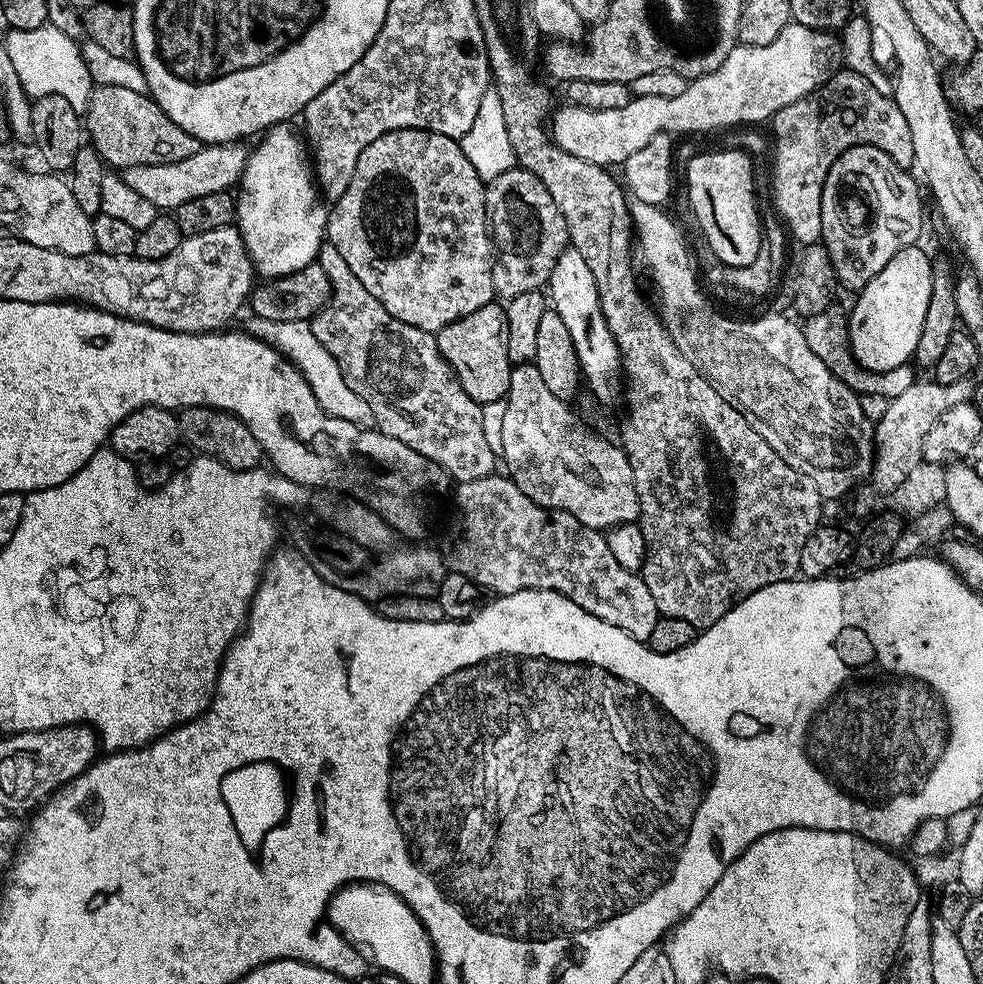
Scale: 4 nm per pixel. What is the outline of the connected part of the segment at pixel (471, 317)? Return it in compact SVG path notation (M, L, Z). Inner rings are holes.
M493 302L450 322L441 332L435 333L442 358L452 367L462 390L481 406L499 405L508 395L510 374L514 367L510 358L510 326L508 309L503 303Z

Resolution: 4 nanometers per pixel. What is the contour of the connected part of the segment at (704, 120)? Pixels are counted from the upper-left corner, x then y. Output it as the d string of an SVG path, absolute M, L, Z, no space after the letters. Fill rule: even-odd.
M793 22L786 26L786 30L782 30L782 34L778 34L778 38L774 38L774 42L770 42L770 46L737 43L729 47L718 70L697 75L688 83L686 90L678 94L678 98L633 96L626 106L618 110L590 110L573 103L569 103L568 108L557 107L550 116L550 135L559 148L566 150L566 154L574 154L574 158L601 166L620 166L630 158L630 154L638 154L638 150L642 150L642 146L646 146L646 142L655 136L676 132L712 132L715 128L732 130L737 127L735 124L760 126L758 124L763 120L764 123L771 121L776 112L782 110L782 106L790 106L790 102L798 102L798 98L821 88L841 64L842 44L833 33L819 32Z

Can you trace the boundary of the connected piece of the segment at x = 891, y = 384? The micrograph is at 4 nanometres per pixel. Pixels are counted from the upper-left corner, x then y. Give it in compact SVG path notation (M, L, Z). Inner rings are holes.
M840 306L830 307L817 316L807 317L803 321L802 327L810 350L814 350L814 354L818 354L818 358L822 358L822 362L826 362L829 370L857 394L863 394L865 397L867 397L866 395L881 396L881 401L887 402L898 398L898 394L904 393L909 386L918 383L917 369L911 363L885 372L867 372L865 368L860 367L852 355L848 342L848 316L845 309L843 312Z

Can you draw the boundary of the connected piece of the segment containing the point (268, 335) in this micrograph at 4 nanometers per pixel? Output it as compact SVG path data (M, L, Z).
M252 316L249 321L246 325L248 335L256 336L273 346L282 346L284 355L296 365L296 369L304 375L306 382L310 382L310 390L314 390L314 398L318 398L318 406L322 406L326 414L361 426L367 425L372 420L370 406L366 406L366 402L362 402L362 398L358 398L358 394L350 390L334 354L330 354L330 350L326 350L326 346L322 346L322 342L314 338L309 321L270 322L270 318L257 316Z

